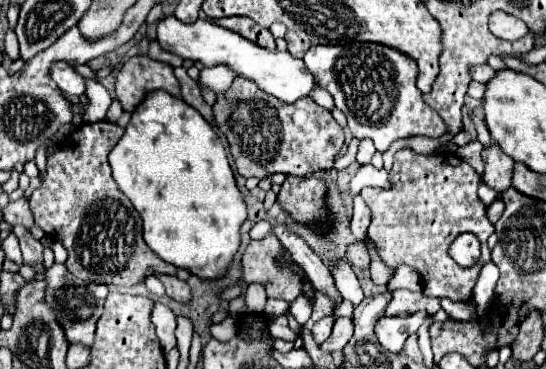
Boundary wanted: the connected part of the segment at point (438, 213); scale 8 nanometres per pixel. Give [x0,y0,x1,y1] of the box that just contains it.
[360,147,494,301]

